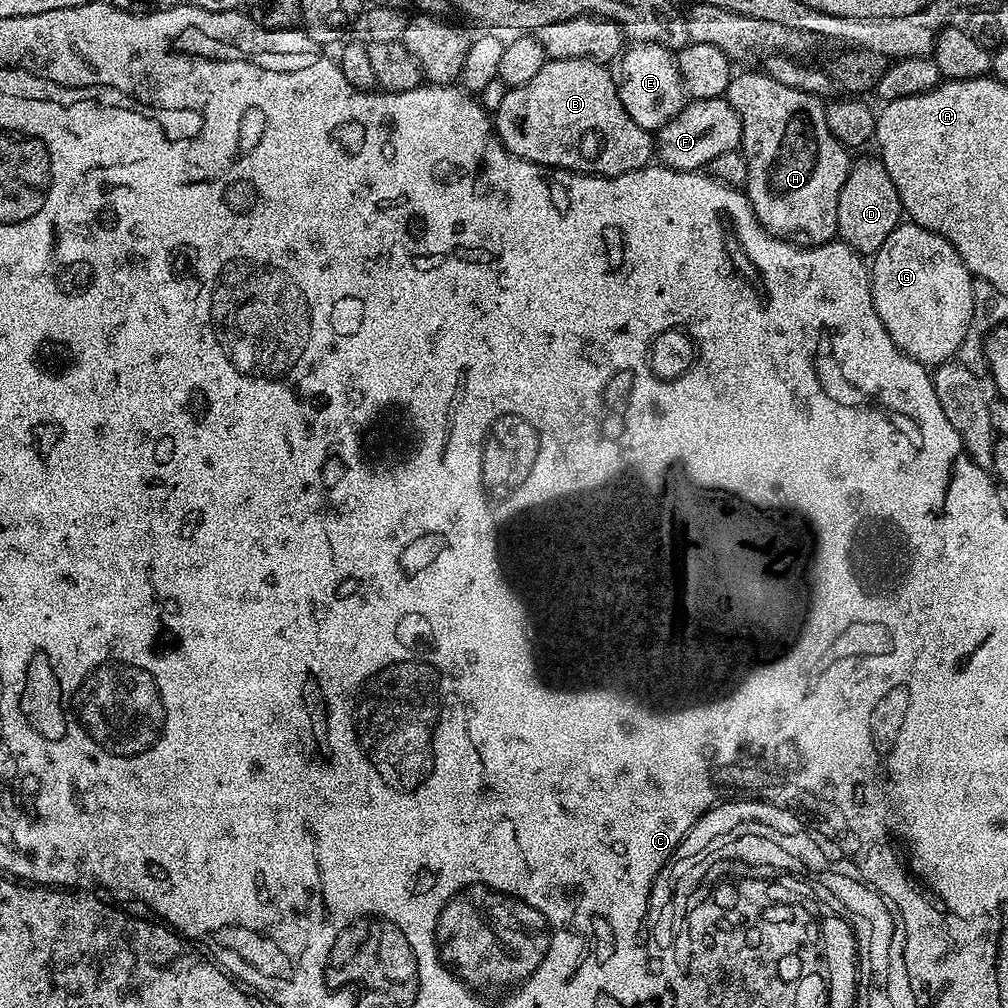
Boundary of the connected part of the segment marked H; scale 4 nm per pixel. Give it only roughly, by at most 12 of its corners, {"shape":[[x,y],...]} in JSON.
{"shape":[[733,75],[743,191],[764,231],[837,239],[850,152],[825,101]]}

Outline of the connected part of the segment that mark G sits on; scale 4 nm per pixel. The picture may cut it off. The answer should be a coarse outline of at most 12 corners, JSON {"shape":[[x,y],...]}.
{"shape":[[901,222],[870,260],[872,301],[919,364],[947,364],[973,275],[942,234]]}

